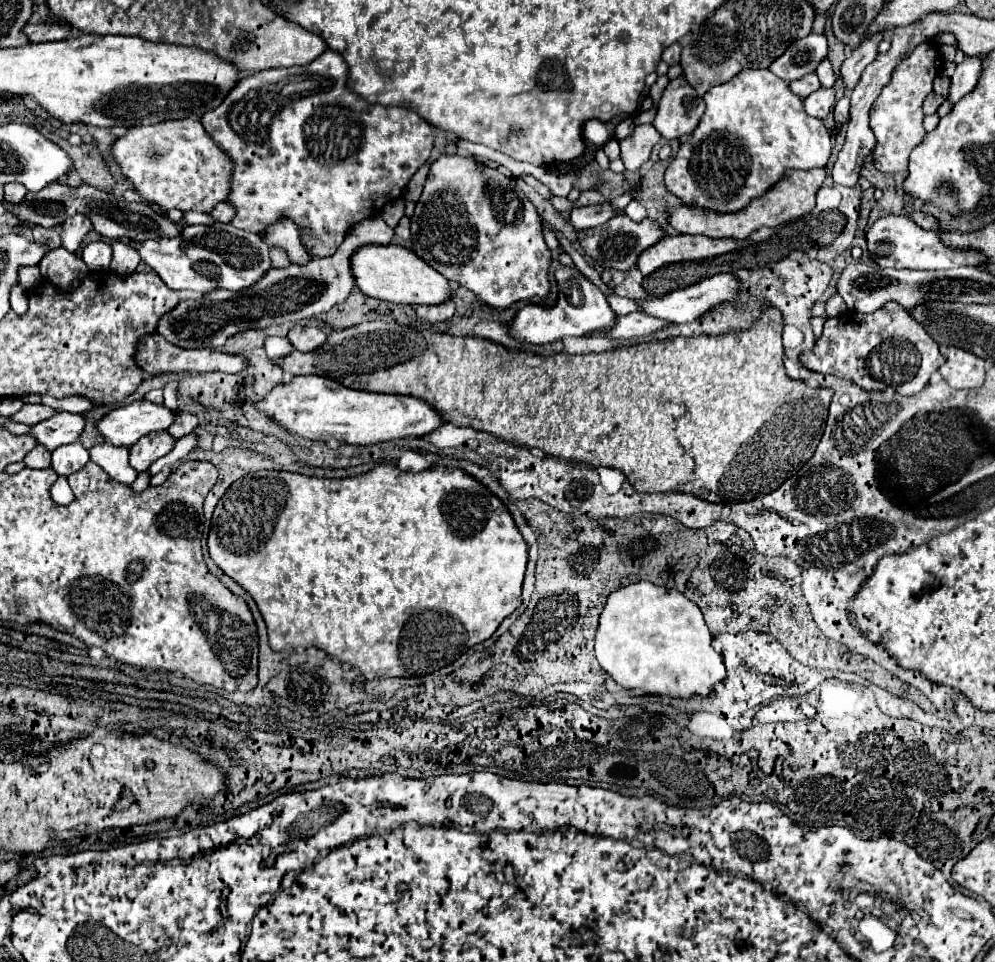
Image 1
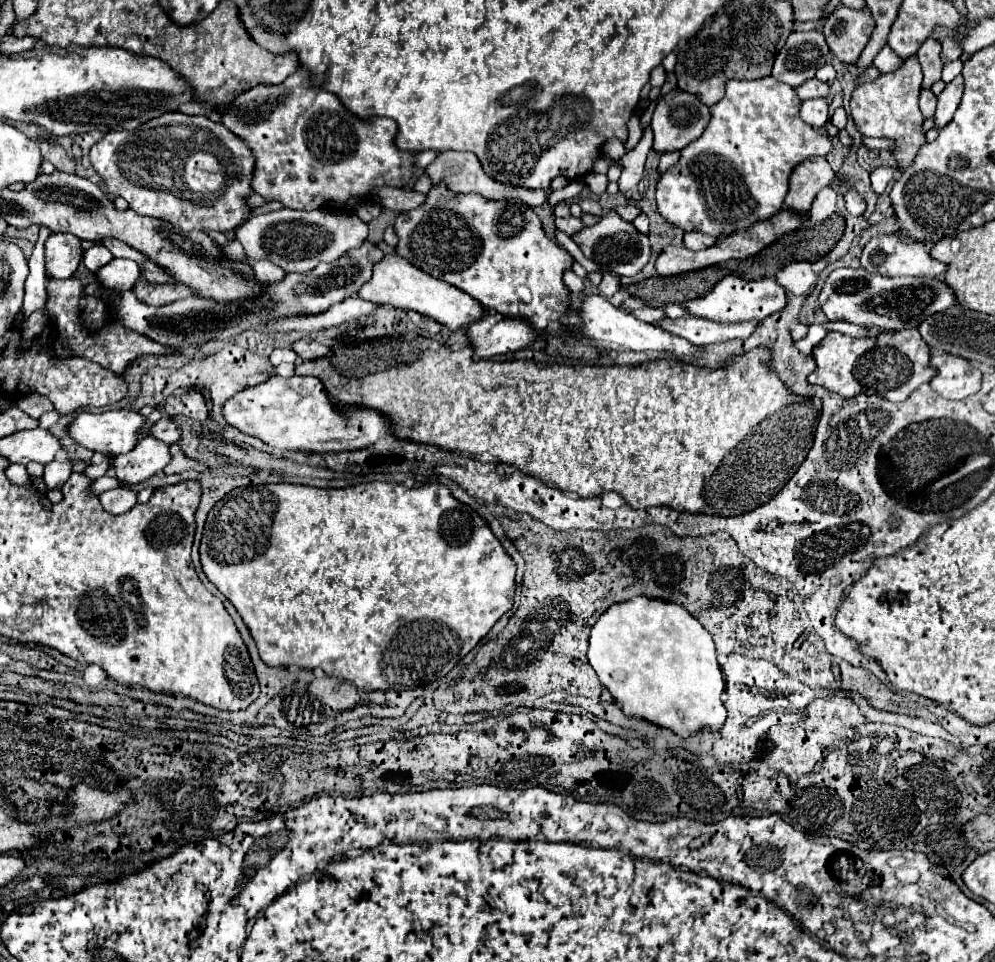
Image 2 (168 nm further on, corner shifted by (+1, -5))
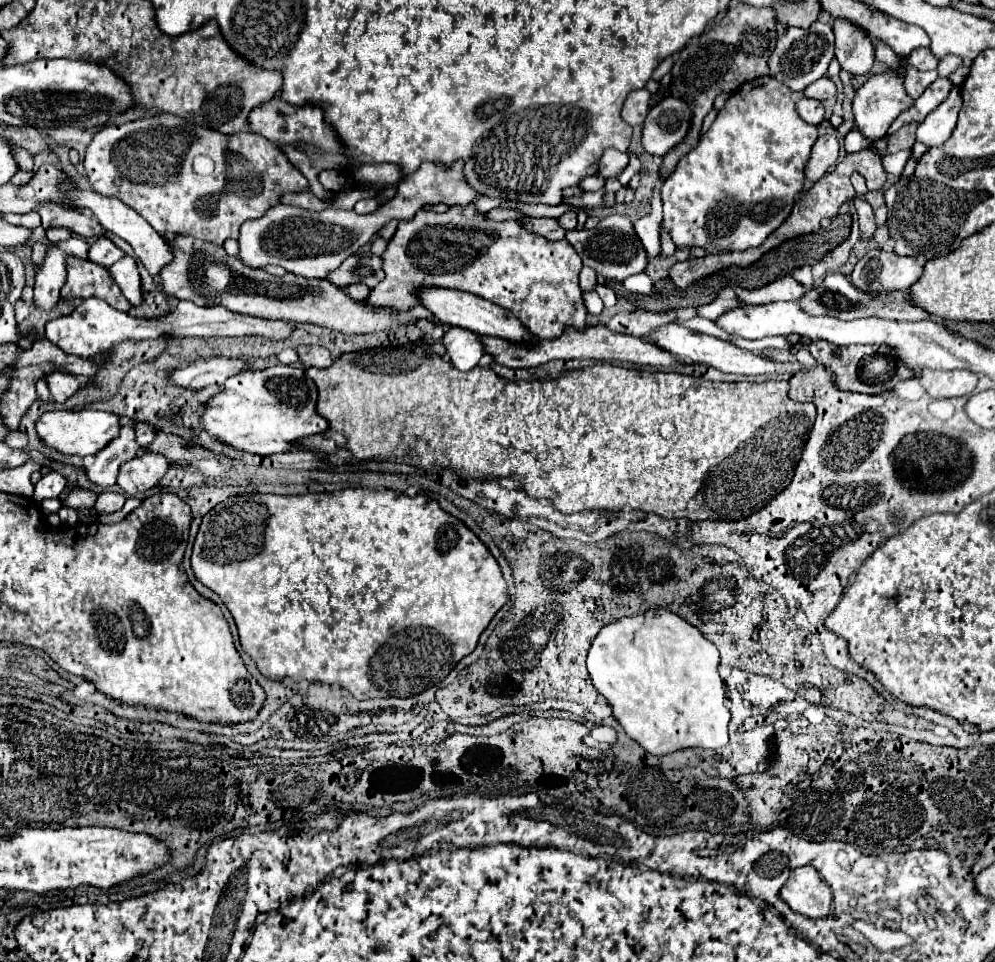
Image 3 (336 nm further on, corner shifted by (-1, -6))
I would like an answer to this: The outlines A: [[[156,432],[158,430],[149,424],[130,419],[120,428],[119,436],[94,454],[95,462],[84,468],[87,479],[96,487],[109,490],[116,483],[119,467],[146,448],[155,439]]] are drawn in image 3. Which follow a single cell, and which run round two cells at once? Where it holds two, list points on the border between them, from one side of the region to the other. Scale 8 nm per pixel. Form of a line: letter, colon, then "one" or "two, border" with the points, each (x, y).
A: two, border (136, 423), (133, 426), (134, 440), (141, 449)

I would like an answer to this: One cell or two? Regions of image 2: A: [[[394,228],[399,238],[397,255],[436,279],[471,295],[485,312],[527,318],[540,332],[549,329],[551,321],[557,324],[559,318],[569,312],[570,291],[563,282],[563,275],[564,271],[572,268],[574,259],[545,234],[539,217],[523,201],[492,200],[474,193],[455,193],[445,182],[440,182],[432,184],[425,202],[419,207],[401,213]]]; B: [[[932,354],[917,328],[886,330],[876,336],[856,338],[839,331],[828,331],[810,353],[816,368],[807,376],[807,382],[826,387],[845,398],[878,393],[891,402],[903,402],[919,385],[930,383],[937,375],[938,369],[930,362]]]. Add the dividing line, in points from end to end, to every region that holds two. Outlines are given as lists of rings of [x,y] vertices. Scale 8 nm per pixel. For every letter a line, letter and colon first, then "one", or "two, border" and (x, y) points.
A: one
B: one

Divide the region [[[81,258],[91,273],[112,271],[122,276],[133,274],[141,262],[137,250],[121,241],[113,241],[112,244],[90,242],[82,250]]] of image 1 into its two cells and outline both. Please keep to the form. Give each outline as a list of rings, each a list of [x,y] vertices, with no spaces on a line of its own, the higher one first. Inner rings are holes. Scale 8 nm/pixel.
[[[96,241],[90,242],[88,246],[82,250],[82,261],[86,263],[91,273],[101,273],[110,271],[111,258],[113,250],[111,244]]]
[[[113,241],[111,248],[113,257],[109,267],[110,271],[122,276],[133,274],[141,262],[137,250],[133,246],[123,244],[121,241]]]

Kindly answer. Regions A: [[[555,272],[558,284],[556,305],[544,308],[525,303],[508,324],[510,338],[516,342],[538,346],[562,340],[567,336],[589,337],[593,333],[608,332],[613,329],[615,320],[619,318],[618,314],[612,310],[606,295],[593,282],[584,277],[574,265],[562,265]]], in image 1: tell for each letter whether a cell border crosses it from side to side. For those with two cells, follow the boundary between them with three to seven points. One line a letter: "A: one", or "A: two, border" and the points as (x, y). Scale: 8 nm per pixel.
A: one

